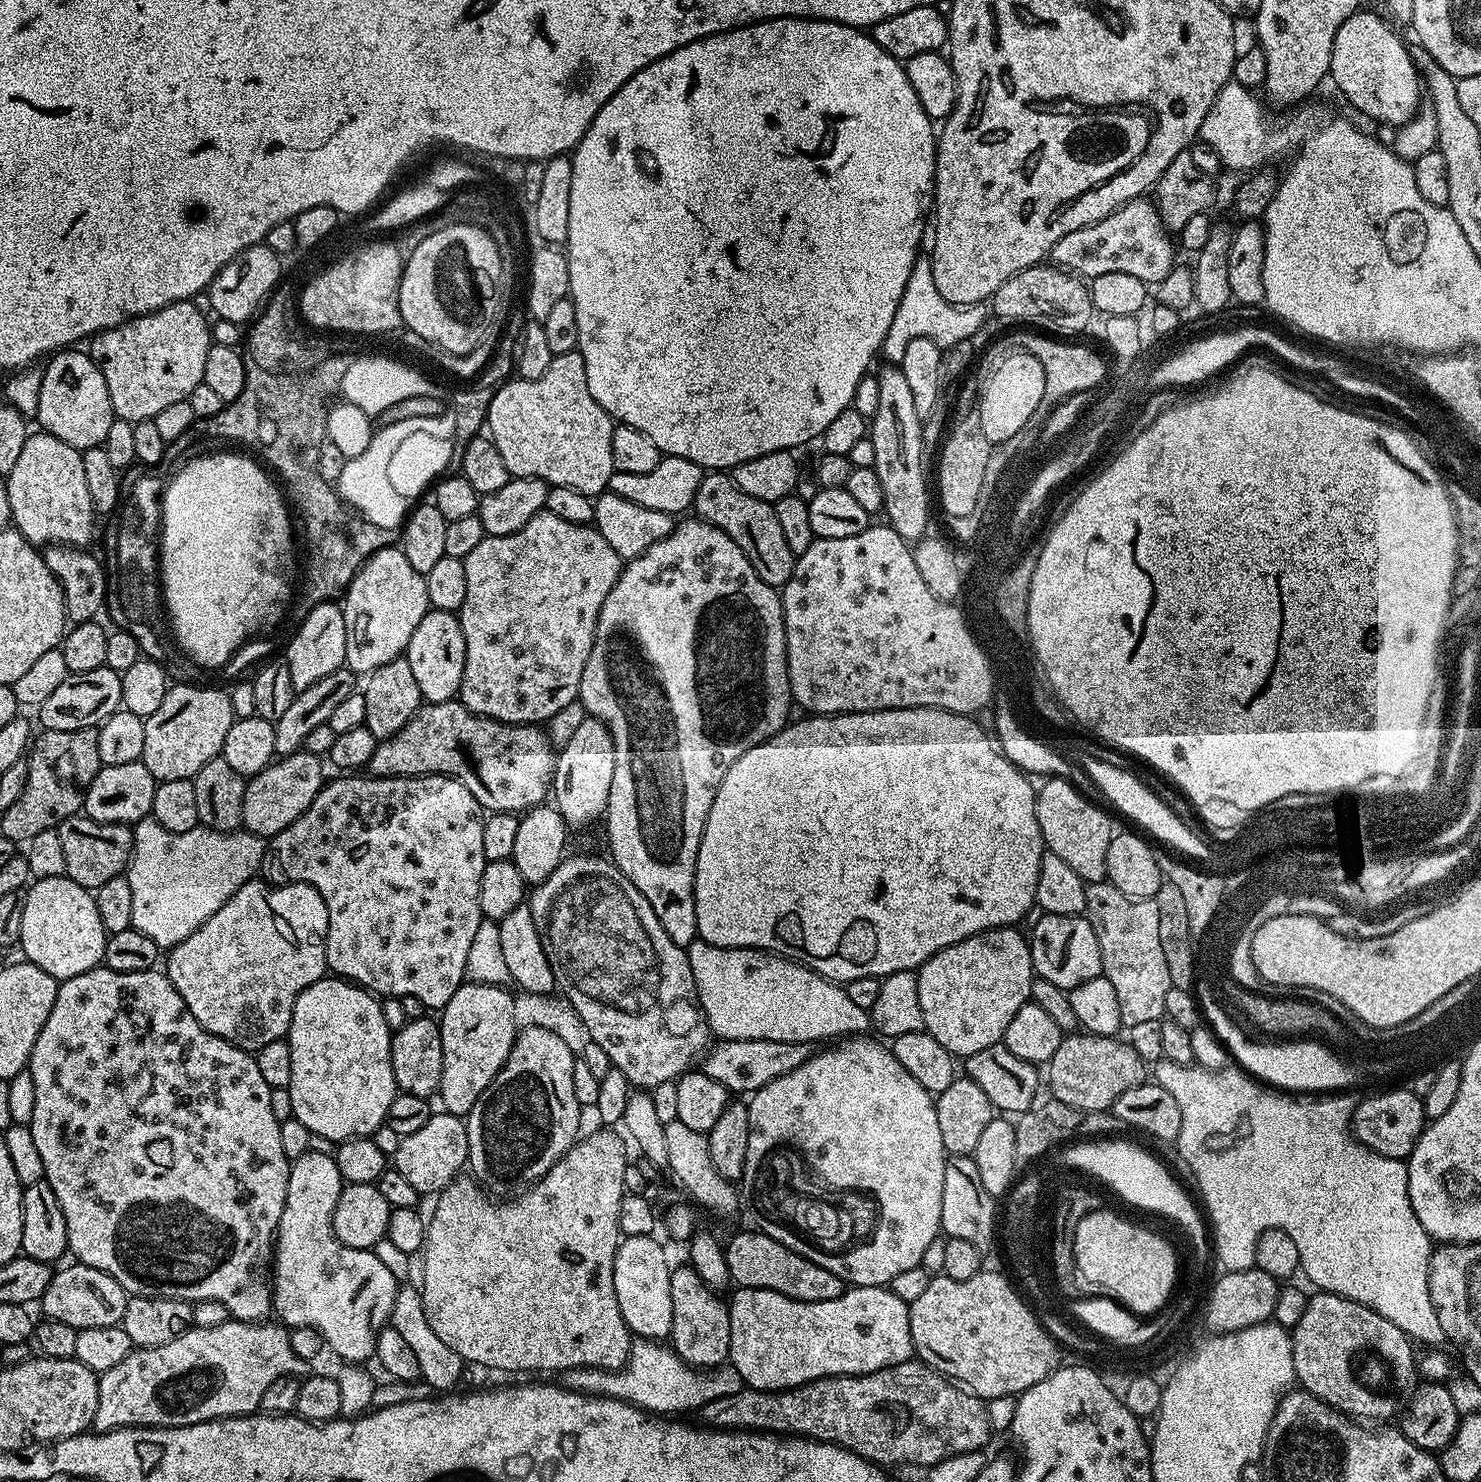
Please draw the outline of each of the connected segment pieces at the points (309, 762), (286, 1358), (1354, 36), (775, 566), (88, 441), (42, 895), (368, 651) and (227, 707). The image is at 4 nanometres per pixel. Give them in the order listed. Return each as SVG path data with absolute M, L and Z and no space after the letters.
M305 750L289 756L279 757L275 762L267 764L257 776L245 783L242 798L242 824L255 836L271 838L286 830L294 818L298 818L314 802L314 798L324 787L326 764L319 756Z
M229 1319L222 1322L222 1326L213 1328L197 1328L195 1326L183 1332L174 1342L166 1342L157 1348L137 1348L133 1347L132 1352L118 1362L111 1370L99 1373L98 1382L98 1410L92 1419L92 1428L97 1432L112 1432L115 1428L185 1428L191 1424L206 1424L210 1420L227 1420L233 1416L250 1416L259 1409L262 1402L262 1394L266 1394L267 1388L278 1382L278 1378L283 1376L295 1376L304 1378L309 1375L309 1361L301 1360L291 1349L291 1338L289 1329L273 1322L253 1322L250 1320Z
M1361 10L1338 26L1338 34L1334 34L1334 50L1330 54L1330 80L1340 87L1341 94L1362 115L1376 120L1377 125L1399 126L1420 108L1422 80L1412 61L1409 45L1400 41L1395 32L1397 29L1385 20L1376 12Z
M712 470L702 478L702 486L698 486L694 512L699 519L718 526L734 538L734 542L738 542L742 554L750 558L750 566L754 566L762 582L774 589L783 589L794 570L797 557L790 546L786 546L786 538L782 535L782 526L778 523L778 514L773 505L762 498L750 498L746 490L738 490L727 471Z
M61 350L47 361L35 419L40 420L43 431L70 446L81 450L99 448L114 419L110 390L106 390L106 378L102 378L102 370L98 370L91 355L76 351L80 350Z
M65 874L54 878L33 879L23 897L22 934L18 948L19 951L24 951L23 959L27 963L46 970L46 974L50 974L59 982L74 978L78 974L86 974L103 961L106 933L102 918L98 918L96 897L89 889L78 886L78 882L74 882Z
M399 547L382 548L373 553L360 567L346 593L342 598L344 621L346 622L346 658L344 663L357 674L367 674L378 670L378 666L386 666L386 662L401 659L408 651L410 634L418 627L418 622L430 610L426 582L424 576L410 562L406 562L406 554Z
M173 683L166 698L162 698L162 706L144 720L146 746L142 763L158 782L191 780L202 766L206 766L206 762L217 759L223 753L226 734L230 734L233 719L231 698L224 688Z

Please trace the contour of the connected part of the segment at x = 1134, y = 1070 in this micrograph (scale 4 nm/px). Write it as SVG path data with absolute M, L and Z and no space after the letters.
M1085 1032L1067 1033L1046 1065L1049 1095L1086 1114L1109 1111L1120 1094L1142 1084L1146 1078L1145 1062L1127 1041L1119 1040Z

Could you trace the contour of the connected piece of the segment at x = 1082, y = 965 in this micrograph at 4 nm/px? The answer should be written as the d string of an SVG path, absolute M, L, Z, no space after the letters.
M1044 914L1032 928L1028 940L1029 952L1032 955L1035 975L1046 982L1055 980L1081 980L1090 982L1090 978L1098 978L1104 970L1102 966L1102 950L1098 950L1098 934L1094 934L1094 926L1083 915L1067 916L1066 914Z

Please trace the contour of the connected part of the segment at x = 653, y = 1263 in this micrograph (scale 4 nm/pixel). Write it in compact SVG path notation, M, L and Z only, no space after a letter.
M655 1235L625 1236L614 1254L614 1294L629 1333L642 1340L663 1341L671 1337L674 1309L670 1306L672 1268Z

